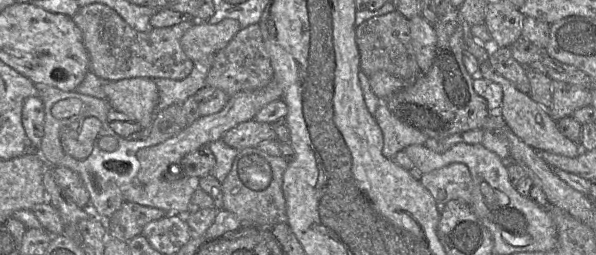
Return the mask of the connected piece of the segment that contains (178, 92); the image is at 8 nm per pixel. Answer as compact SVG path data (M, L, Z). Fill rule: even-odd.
M209 54L200 60L193 61L191 73L182 80L154 78L159 92L159 100L153 111L153 119L165 108L178 104L182 105L190 96L206 86L206 77L212 67L215 54Z

